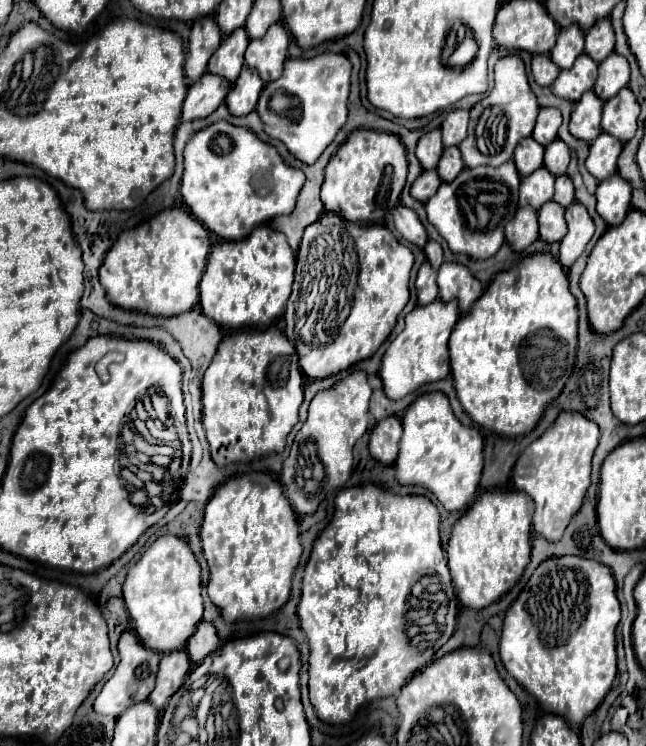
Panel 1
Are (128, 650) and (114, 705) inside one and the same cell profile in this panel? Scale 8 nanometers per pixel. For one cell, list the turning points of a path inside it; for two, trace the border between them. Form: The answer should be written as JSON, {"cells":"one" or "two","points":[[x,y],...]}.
{"cells":"one","points":[[121,678]]}

